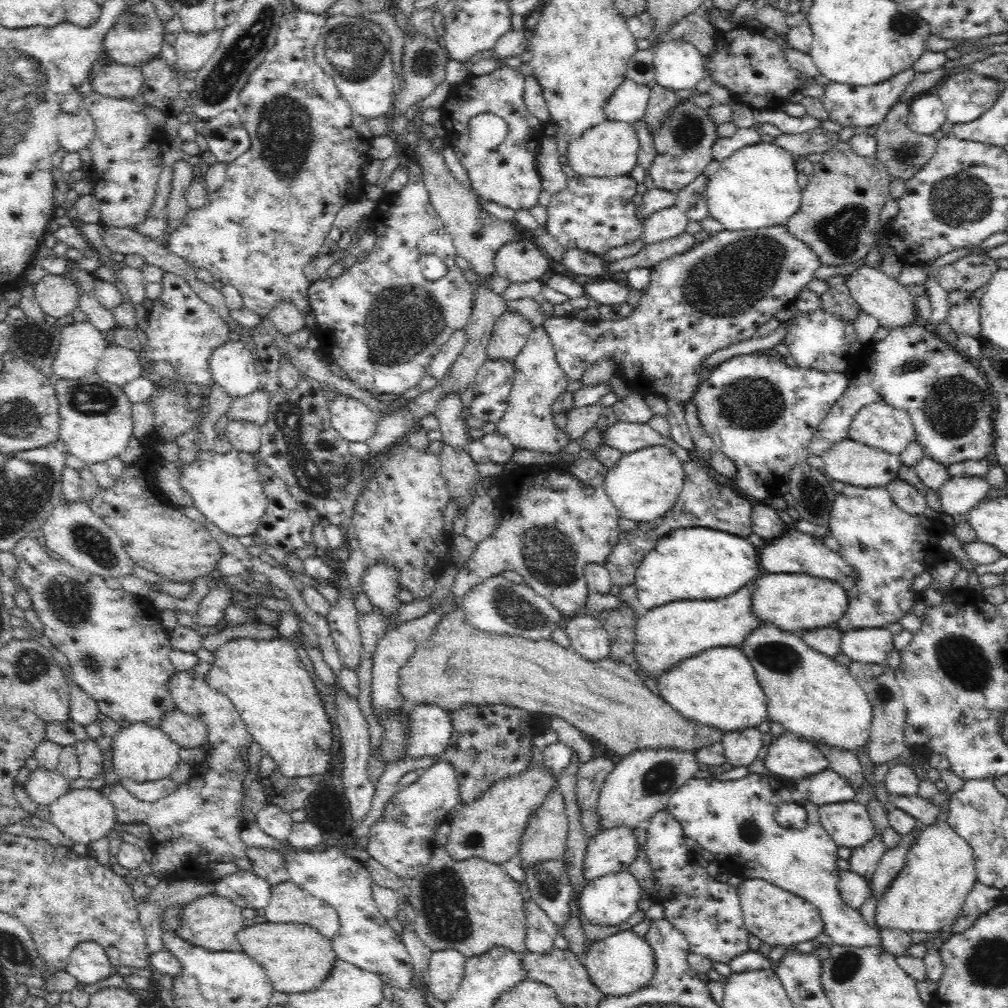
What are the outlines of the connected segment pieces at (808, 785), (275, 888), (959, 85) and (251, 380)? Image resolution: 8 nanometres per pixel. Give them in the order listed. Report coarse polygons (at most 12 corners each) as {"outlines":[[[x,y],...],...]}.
{"outlines":[[[830,768],[796,787],[817,805],[856,800],[855,788]],[[291,880],[271,885],[274,924],[300,923],[334,942],[337,910]],[[973,69],[937,91],[953,126],[977,120],[1005,82]],[[226,341],[210,354],[212,380],[233,399],[261,388],[254,353]]]}

